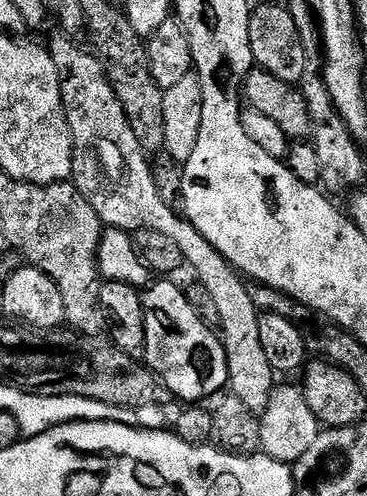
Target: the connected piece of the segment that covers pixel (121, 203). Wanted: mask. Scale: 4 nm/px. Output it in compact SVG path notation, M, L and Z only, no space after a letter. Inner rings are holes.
M58 34L47 44L47 49L53 58L54 66L58 70L58 80L61 82L61 98L66 120L69 122L71 141L74 143L73 170L71 171L71 182L97 210L100 220L107 228L119 228L123 232L144 232L153 230L157 234L166 234L173 242L177 242L177 250L180 257L189 267L195 271L194 279L209 290L213 302L217 305L219 315L218 331L221 333L223 349L227 354L227 365L229 366L229 392L230 395L241 398L249 410L262 414L269 406L269 398L277 387L277 373L273 366L269 366L269 357L265 354L265 346L261 344L261 326L259 325L260 311L253 306L253 298L248 281L219 253L205 238L196 230L186 215L180 214L166 204L161 196L161 190L156 186L150 159L143 151L133 128L129 124L128 115L124 107L116 97L116 91L108 80L107 72L103 68L94 53L88 54L76 44L72 37L65 34Z

